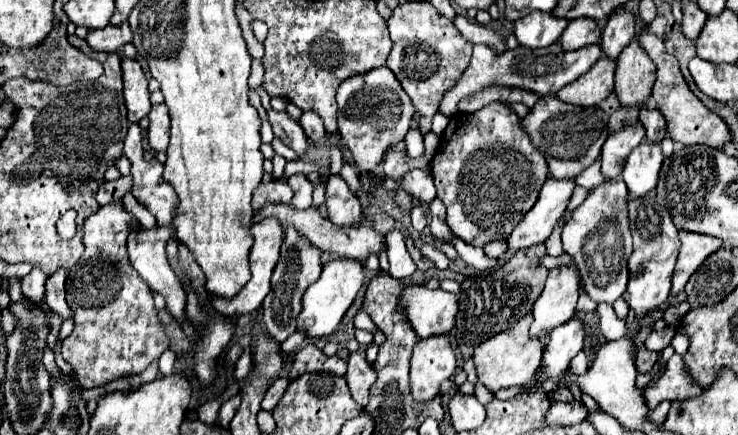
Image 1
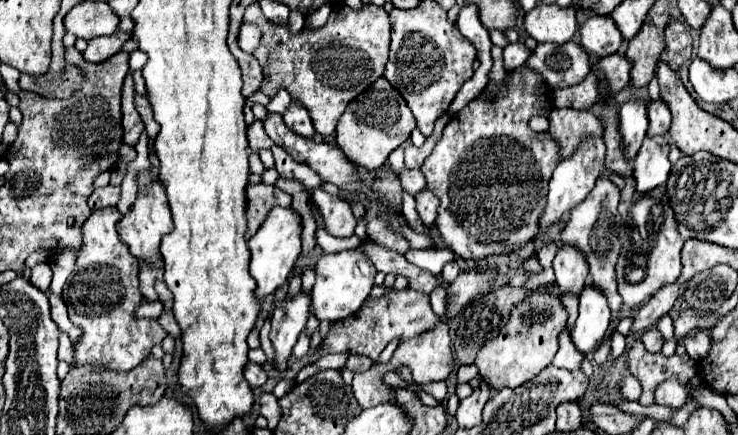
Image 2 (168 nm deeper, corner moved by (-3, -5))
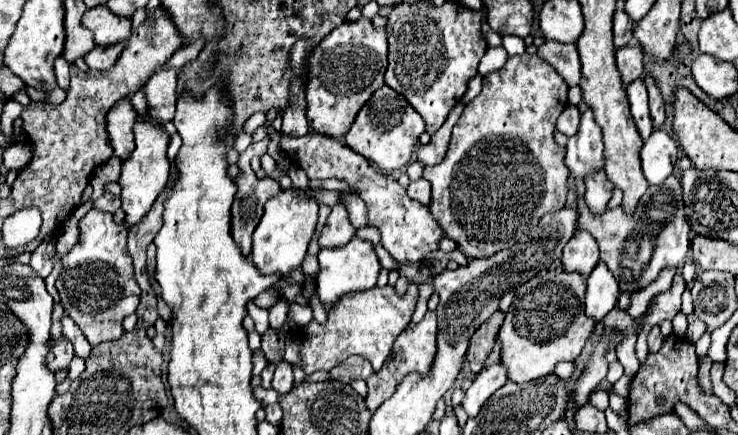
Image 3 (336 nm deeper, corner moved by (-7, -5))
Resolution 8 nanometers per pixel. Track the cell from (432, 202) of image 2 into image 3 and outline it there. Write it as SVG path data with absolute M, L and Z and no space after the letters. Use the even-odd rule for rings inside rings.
M418 179L418 181L412 181L410 187L408 187L408 197L422 203L422 205L430 205L432 201L432 187L426 179Z

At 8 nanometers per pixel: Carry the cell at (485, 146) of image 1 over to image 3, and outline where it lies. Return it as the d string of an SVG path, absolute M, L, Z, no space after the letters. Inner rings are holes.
M516 55L508 63L484 77L478 97L474 97L454 125L446 157L438 165L424 167L424 179L432 183L430 213L466 257L484 259L516 245L516 241L534 229L546 213L556 213L566 203L568 169L564 165L564 147L554 141L554 125L568 105L568 85L538 55Z

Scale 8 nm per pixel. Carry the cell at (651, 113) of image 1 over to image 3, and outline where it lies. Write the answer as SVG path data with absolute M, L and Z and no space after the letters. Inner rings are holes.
M646 77L644 79L646 87L648 87L648 95L650 95L650 115L652 115L652 121L654 121L654 127L662 127L664 119L666 119L666 111L664 111L664 101L662 101L662 95L654 83L652 77Z

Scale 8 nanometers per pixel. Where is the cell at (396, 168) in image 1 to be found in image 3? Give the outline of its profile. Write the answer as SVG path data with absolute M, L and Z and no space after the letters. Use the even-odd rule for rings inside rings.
M458 103L452 113L448 115L446 123L438 129L438 133L432 137L432 141L428 145L420 145L416 149L416 161L422 163L422 165L436 165L440 159L444 159L444 153L448 149L448 143L450 143L450 133L452 133L452 127L456 125L456 121L460 119L462 115L462 109L464 105Z

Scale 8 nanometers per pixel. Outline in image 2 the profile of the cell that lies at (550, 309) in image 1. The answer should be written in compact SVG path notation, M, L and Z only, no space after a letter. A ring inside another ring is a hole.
M562 245L552 261L560 293L580 293L588 277L588 261L574 245Z

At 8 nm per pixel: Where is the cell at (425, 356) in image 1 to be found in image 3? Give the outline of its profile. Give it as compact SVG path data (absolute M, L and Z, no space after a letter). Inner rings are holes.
M428 311L418 325L410 325L408 329L404 329L400 333L400 337L392 345L392 353L390 353L388 361L382 365L382 369L378 373L374 373L366 379L366 383L368 383L366 407L370 411L376 411L386 399L390 399L396 393L396 387L400 385L400 381L406 375L410 375L410 373L428 375L432 371L436 349L438 349L436 347L436 337L438 337L438 323L436 323L436 313L434 311Z

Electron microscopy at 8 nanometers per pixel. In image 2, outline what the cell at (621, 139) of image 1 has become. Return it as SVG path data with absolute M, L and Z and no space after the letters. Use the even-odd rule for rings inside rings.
M632 99L620 107L620 133L624 137L624 151L628 161L632 161L646 137L648 129L648 115L646 115L646 101Z

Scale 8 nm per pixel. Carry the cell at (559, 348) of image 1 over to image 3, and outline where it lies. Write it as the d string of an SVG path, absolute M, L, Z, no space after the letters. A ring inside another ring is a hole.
M600 261L586 281L586 315L598 325L618 301L618 283L608 267Z

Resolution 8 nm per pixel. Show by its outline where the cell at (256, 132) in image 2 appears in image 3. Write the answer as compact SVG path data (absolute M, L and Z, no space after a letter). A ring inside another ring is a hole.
M266 137L266 139L262 139L262 141L256 141L256 143L249 145L248 149L246 149L246 151L240 155L240 159L238 159L238 167L240 167L242 173L236 177L238 193L236 193L236 199L234 199L234 205L232 205L232 237L234 237L234 241L240 245L240 249L242 249L246 255L250 255L250 249L252 249L252 239L250 239L250 237L252 237L252 233L254 233L254 229L256 229L260 217L262 217L264 203L266 203L270 197L274 197L274 195L278 195L278 193L282 191L282 187L280 187L278 181L258 179L250 166L250 158L253 156L261 157L267 153L268 145L270 145L270 137Z

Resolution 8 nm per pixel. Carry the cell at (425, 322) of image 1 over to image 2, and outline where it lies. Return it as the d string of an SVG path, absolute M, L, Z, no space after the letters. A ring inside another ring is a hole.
M394 289L390 293L384 293L380 299L366 299L356 315L330 325L330 331L324 337L322 347L320 347L322 353L310 355L310 363L316 363L326 353L352 353L352 355L358 353L358 355L370 357L376 363L384 347L394 337L410 339L418 333L432 329L436 323L440 323L440 319L432 313L426 293L420 293L414 289L402 289L402 291Z

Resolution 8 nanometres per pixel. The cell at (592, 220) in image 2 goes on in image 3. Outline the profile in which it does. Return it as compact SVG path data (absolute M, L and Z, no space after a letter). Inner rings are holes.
M604 171L594 173L592 177L588 177L584 199L586 199L586 205L588 205L590 213L604 215L608 211L608 201L612 199L612 191L614 191L614 185L606 177Z

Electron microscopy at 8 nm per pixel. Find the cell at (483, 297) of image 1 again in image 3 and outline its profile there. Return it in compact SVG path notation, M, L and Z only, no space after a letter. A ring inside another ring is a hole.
M498 309L490 319L486 319L478 329L476 333L472 335L470 339L470 347L468 347L468 353L466 353L466 361L472 369L472 373L478 373L482 367L484 367L484 361L488 359L492 347L494 347L494 341L496 341L496 333L500 329L504 321L504 313Z

